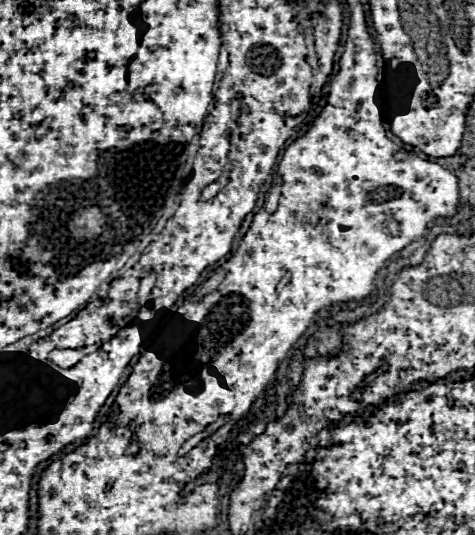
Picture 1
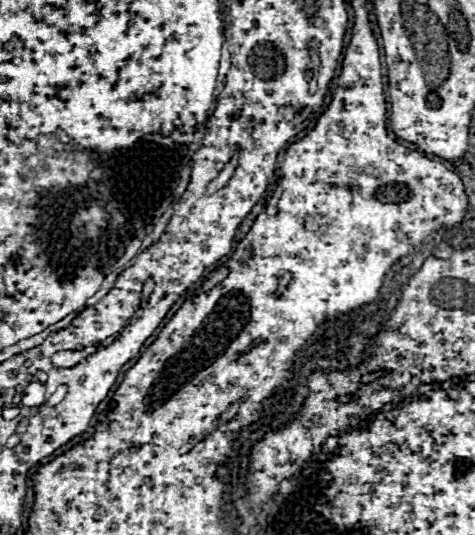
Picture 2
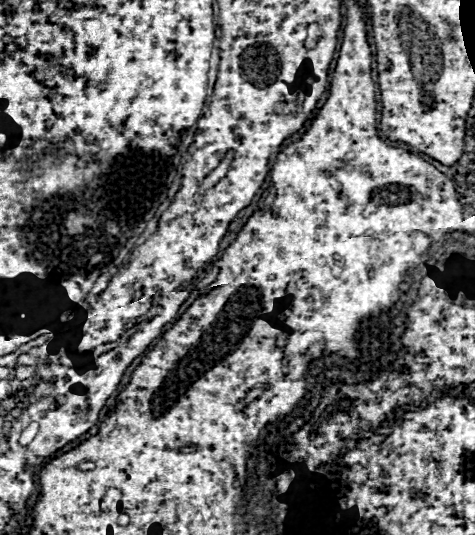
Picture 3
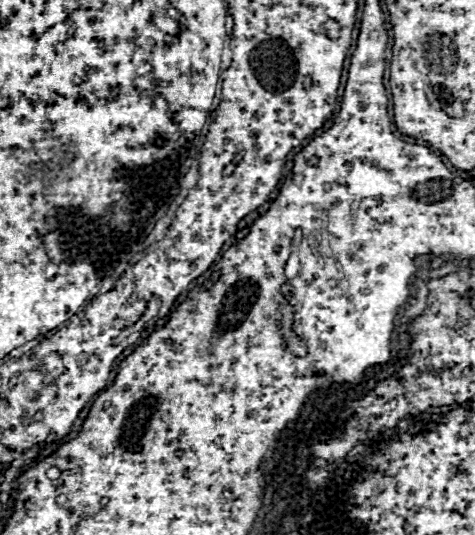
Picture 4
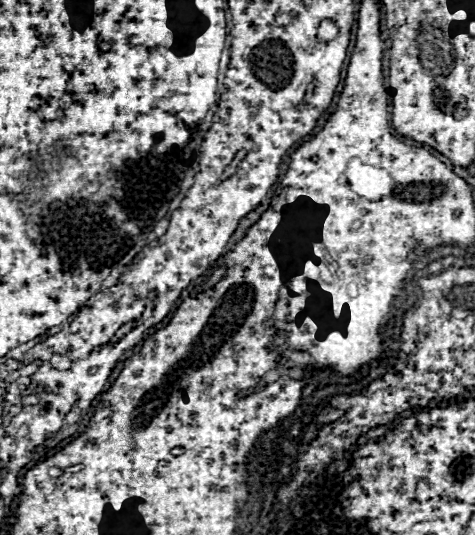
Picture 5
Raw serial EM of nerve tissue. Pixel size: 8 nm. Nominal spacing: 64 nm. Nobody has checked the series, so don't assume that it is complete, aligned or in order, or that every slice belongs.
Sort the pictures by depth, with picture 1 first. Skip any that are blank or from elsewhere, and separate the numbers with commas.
1, 2, 3, 5, 4

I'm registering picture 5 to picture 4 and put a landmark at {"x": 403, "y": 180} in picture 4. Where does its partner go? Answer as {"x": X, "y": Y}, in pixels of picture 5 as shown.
{"x": 403, "y": 180}

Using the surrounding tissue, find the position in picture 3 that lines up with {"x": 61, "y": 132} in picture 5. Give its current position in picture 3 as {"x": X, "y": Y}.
{"x": 51, "y": 134}

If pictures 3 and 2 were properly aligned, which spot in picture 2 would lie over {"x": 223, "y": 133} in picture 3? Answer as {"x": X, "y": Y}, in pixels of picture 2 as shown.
{"x": 233, "y": 131}

